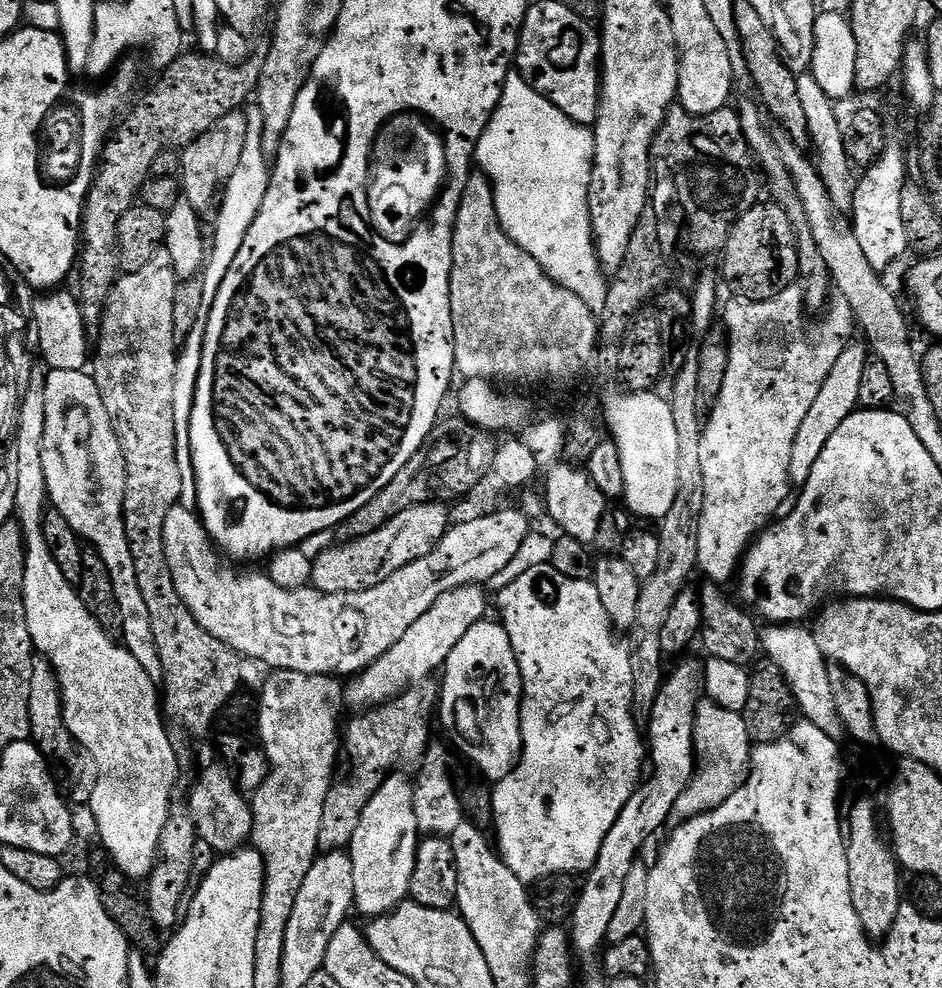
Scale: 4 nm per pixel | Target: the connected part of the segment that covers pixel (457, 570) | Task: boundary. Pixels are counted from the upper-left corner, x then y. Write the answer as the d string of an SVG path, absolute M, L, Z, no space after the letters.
M176 503L170 510L170 514L166 514L166 522L164 523L164 553L166 554L166 562L170 574L174 578L174 586L178 590L178 594L182 598L182 602L190 610L190 614L194 614L194 618L198 622L198 626L202 626L202 630L206 630L210 634L214 634L214 638L218 638L226 646L230 646L233 652L241 657L249 656L252 660L261 660L268 667L268 670L283 670L286 672L299 672L302 676L331 676L333 678L351 678L358 672L363 672L365 668L370 667L378 658L382 658L382 654L386 654L390 650L390 646L394 646L394 642L398 642L398 638L402 638L402 634L406 634L406 630L410 626L414 626L414 622L418 622L418 618L422 618L422 614L426 614L426 610L430 610L430 606L434 606L434 602L438 602L438 598L442 594L446 594L455 588L461 588L467 584L483 585L488 582L500 570L508 566L522 548L522 542L527 538L530 531L528 520L520 512L508 508L505 512L492 512L489 516L480 516L477 520L468 520L465 524L453 523L448 531L444 533L444 537L437 542L434 550L430 550L430 554L426 554L426 558L418 558L418 562L410 562L410 566L402 566L402 570L398 570L394 574L390 574L390 578L386 578L382 582L378 582L378 586L374 586L370 590L362 590L361 592L343 592L342 594L326 594L318 592L315 588L307 586L300 589L283 589L276 586L268 574L259 576L256 572L248 572L245 576L239 576L232 568L224 568L220 572L221 553L218 551L212 539L208 537L208 531L204 528L204 521L191 507L183 508L183 503Z

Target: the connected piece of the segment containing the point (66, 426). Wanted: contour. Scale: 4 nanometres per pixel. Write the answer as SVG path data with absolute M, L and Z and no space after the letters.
M51 369L48 372L48 381L46 382L46 432L42 434L42 470L46 470L47 503L58 514L62 514L62 518L66 518L66 522L70 522L70 526L76 531L77 536L80 537L85 545L90 546L91 551L99 554L106 566L106 570L110 574L110 582L114 586L114 598L118 598L118 610L120 611L118 629L120 628L121 634L124 635L122 637L124 647L130 650L130 654L134 654L134 658L138 658L142 670L146 670L148 676L159 677L160 659L158 658L158 645L154 642L154 630L150 627L150 613L146 610L146 601L142 598L142 590L138 590L138 574L134 570L134 558L130 554L130 542L126 538L126 526L124 525L124 495L126 494L126 478L128 477L126 458L124 457L118 434L110 422L110 414L106 414L106 402L102 402L102 394L96 385L96 377L87 371L74 372L72 370Z

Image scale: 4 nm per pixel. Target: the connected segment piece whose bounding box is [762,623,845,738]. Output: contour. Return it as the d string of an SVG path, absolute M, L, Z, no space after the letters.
M768 624L762 632L762 652L767 659L782 670L796 700L799 715L808 720L818 730L837 738L845 735L844 725L834 706L834 690L830 686L830 661L822 654L816 641L815 631L811 627L794 624Z

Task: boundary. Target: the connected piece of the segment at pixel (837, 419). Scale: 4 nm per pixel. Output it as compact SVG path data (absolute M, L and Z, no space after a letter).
M863 343L841 347L838 362L834 362L834 370L822 382L822 390L818 390L818 398L814 406L802 418L802 426L798 426L798 434L794 438L794 448L790 450L790 470L788 479L793 485L802 486L810 478L810 470L814 470L814 462L818 462L818 454L822 454L822 446L830 442L830 434L842 426L842 422L851 412L857 411L860 399L858 386L862 382L862 366L868 361L869 353Z

